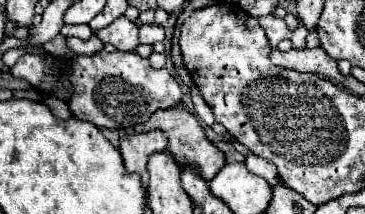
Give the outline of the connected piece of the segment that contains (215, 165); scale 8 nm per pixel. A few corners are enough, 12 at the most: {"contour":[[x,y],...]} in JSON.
{"contour":[[186,109],[156,111],[134,133],[164,131],[180,167],[210,181],[224,165]]}

